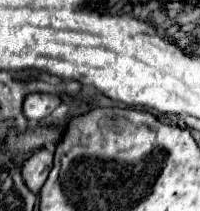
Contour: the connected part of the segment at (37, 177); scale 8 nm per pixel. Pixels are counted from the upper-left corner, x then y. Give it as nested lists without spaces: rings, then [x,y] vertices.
[[[38,149],[22,167],[22,177],[26,179],[26,185],[38,193],[44,181],[48,179],[52,167],[52,153],[48,149]]]

